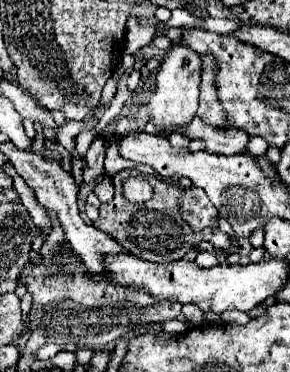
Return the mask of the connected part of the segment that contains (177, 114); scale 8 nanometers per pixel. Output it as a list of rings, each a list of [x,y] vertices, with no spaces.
[[[182,40],[172,44],[170,50],[166,50],[160,70],[156,74],[156,90],[148,102],[150,120],[156,124],[158,130],[170,132],[172,128],[180,128],[194,118],[200,96],[200,72],[202,72],[200,54],[192,52],[192,48],[188,48]]]

